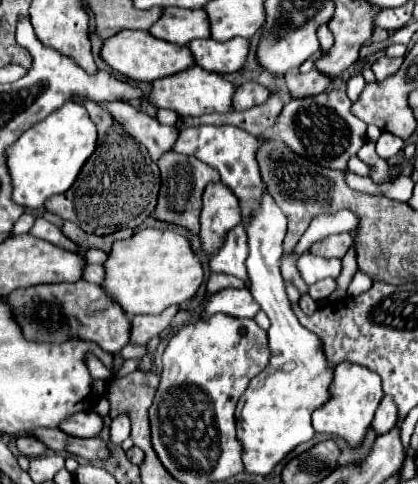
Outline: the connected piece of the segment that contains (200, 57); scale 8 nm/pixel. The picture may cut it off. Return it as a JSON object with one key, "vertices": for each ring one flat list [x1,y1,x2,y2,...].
{"vertices":[[234,38,228,42,218,42,218,40,192,40,190,50,194,54,194,60,198,66,204,70,216,72,216,74,232,74,242,70,248,50,250,50,250,40,246,38]]}

